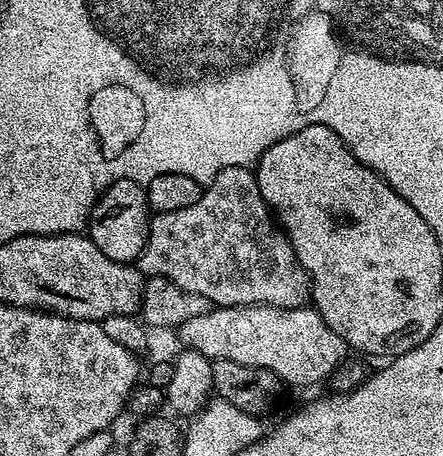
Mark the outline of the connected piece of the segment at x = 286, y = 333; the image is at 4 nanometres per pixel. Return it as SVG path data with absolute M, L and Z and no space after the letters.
M227 305L210 308L208 313L195 319L187 319L187 323L179 326L181 345L187 349L199 351L203 356L218 361L231 359L235 363L243 363L247 367L259 367L271 371L280 377L286 386L317 385L325 381L337 369L337 364L347 354L347 346L319 314L316 308L280 309L274 305Z

